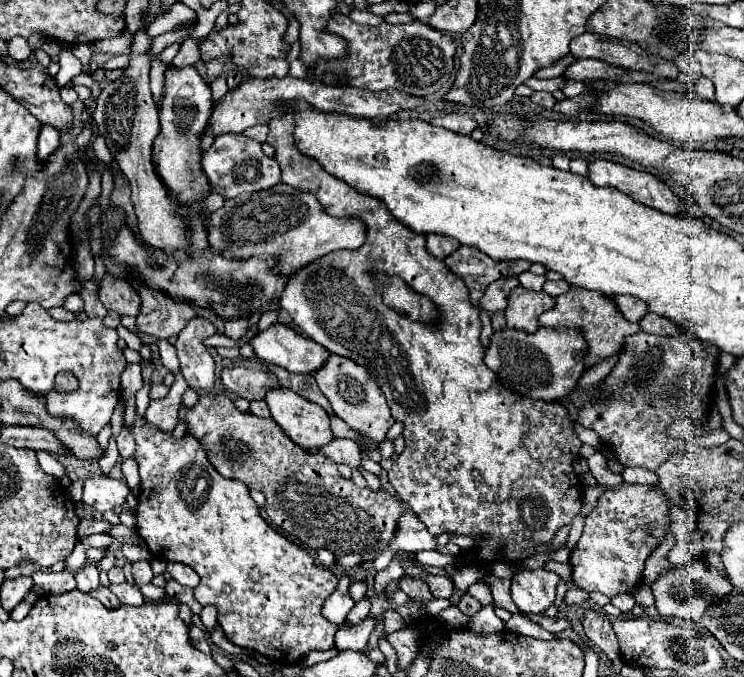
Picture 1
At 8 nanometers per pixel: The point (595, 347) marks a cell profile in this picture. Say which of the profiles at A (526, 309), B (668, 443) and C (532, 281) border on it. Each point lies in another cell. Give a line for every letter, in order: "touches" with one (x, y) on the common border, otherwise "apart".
A: touches (545, 311)
B: touches (627, 335)
C: apart

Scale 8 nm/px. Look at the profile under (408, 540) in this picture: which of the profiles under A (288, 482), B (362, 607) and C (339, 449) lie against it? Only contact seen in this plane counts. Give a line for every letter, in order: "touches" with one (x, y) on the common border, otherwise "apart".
A: touches (391, 537)
B: apart
C: apart

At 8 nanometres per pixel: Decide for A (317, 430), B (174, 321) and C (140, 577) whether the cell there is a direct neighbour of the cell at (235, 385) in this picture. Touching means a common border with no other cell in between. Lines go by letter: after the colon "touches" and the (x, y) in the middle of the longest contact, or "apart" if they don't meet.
A: touches (267, 391)
B: apart
C: apart

